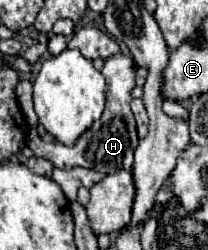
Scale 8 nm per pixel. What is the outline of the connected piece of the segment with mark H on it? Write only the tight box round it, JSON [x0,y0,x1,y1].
[26,52,138,174]

